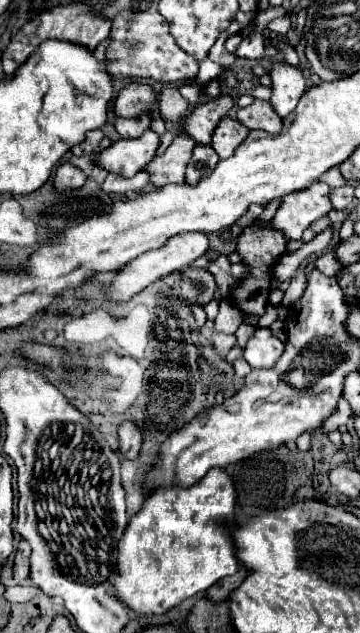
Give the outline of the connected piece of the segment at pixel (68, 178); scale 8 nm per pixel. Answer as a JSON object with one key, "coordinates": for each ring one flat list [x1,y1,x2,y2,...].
{"coordinates":[[64,161,64,163,58,167,56,177,54,177,56,187,62,189,62,191,64,191,64,189,78,189,78,187,84,185,84,181,86,181,86,175,84,175,78,167,74,167,72,163,68,163,68,161]]}

